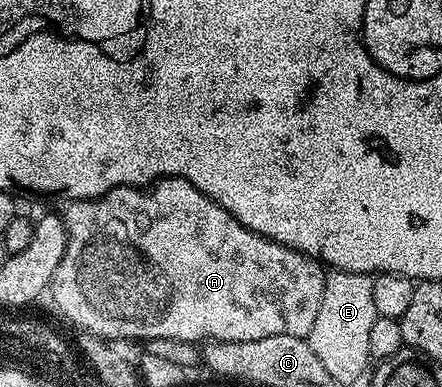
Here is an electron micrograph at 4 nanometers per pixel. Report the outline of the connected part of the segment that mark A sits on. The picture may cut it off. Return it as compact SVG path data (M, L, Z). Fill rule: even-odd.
M160 178L150 188L140 188L137 186L118 186L103 195L102 198L80 198L72 201L71 206L67 210L67 214L62 215L63 223L67 229L67 243L65 244L65 256L61 256L61 264L57 268L54 278L51 280L49 287L49 298L55 301L55 306L72 322L73 325L79 326L80 331L88 334L98 335L103 339L126 339L138 340L140 338L144 343L149 340L185 340L186 342L202 343L204 340L213 342L244 342L245 340L261 340L265 336L281 336L288 334L289 336L297 336L298 338L306 338L313 328L313 320L317 320L317 308L321 308L321 296L325 292L325 270L316 259L311 258L307 254L302 254L296 250L290 250L287 246L277 244L273 240L263 238L257 232L253 232L249 228L245 228L241 223L232 216L228 210L221 208L221 204L217 204L213 200L209 200L209 196L202 194L197 188L193 188L193 184L189 184L183 178Z

